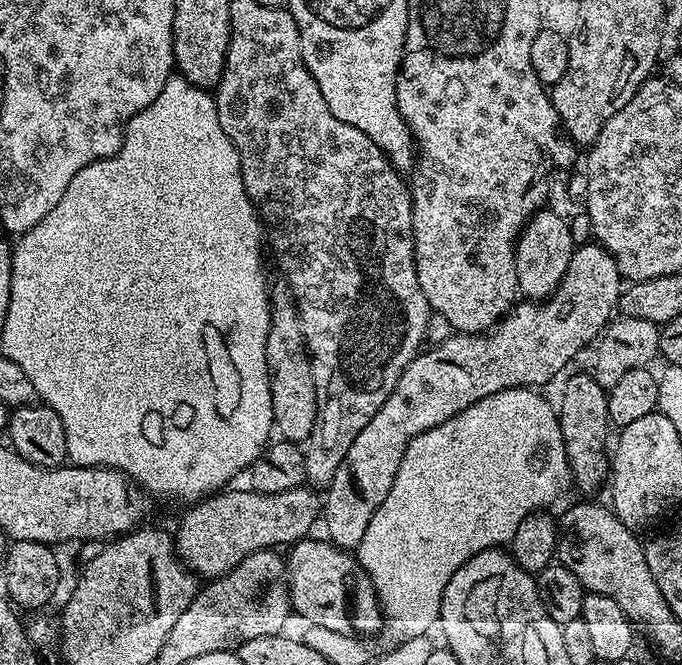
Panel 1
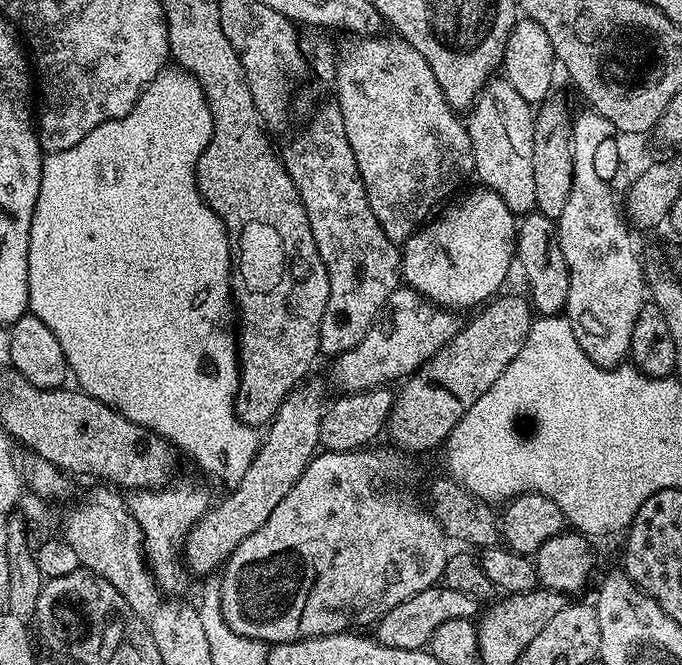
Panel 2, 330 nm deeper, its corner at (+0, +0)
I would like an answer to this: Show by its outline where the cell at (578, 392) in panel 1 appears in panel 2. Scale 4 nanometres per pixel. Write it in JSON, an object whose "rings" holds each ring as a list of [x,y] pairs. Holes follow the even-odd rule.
{"rings":[[[535,210],[525,213],[518,224],[516,260],[522,264],[528,280],[528,298],[533,311],[540,316],[561,315],[569,298],[569,272],[555,221]]]}

